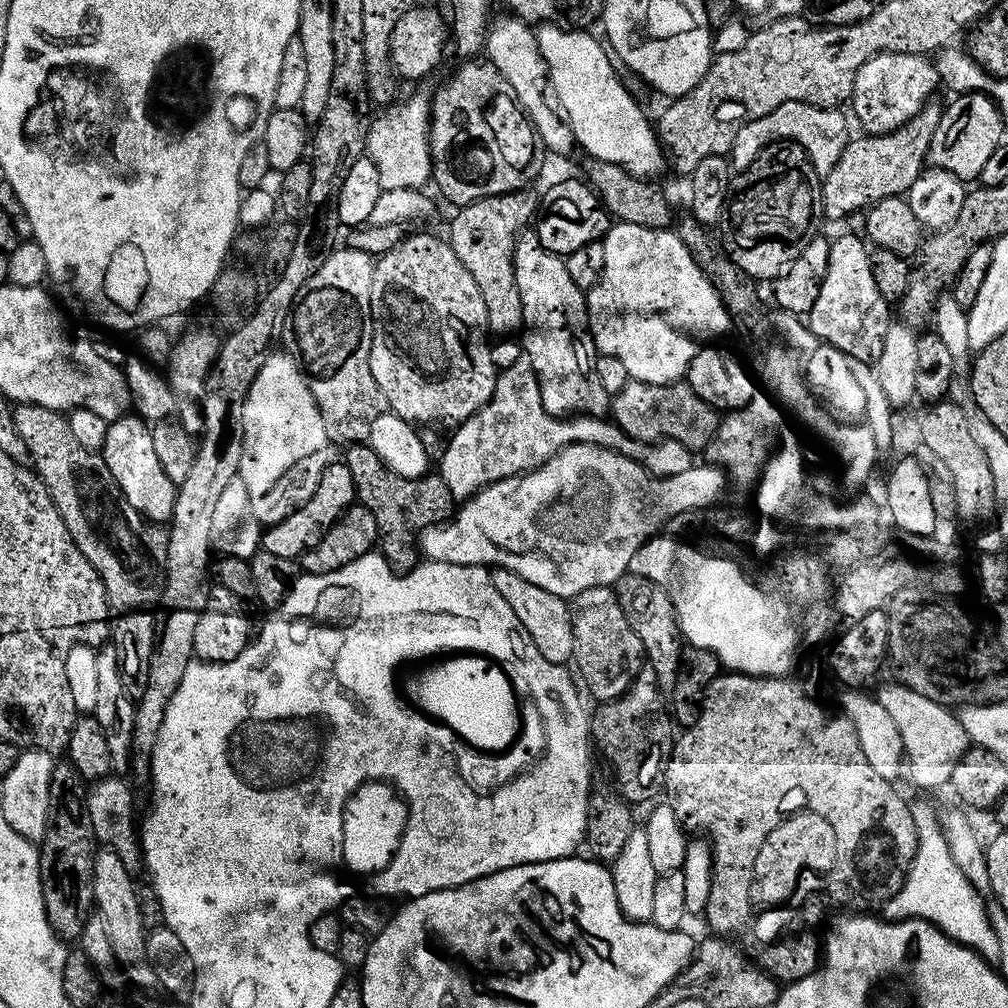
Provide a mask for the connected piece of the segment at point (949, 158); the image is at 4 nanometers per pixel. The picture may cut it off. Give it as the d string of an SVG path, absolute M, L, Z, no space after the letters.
M966 92L957 95L955 99L948 109L945 107L940 113L938 130L934 130L926 160L931 167L949 172L962 181L976 182L982 174L982 165L1005 139L1006 121L996 101L985 93Z

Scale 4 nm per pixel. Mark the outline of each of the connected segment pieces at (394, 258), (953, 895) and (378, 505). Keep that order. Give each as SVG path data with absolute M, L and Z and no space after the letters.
M420 232L417 236L405 235L402 240L386 253L375 257L372 265L372 281L370 282L370 310L372 311L372 345L370 346L370 374L374 374L374 382L382 390L387 407L401 416L403 420L410 420L423 426L431 420L456 420L463 422L473 416L480 407L492 396L498 375L498 365L492 360L493 345L488 345L490 333L488 319L486 318L486 302L482 302L482 294L478 294L478 285L470 270L458 262L452 245L447 239L431 236L428 232Z
M913 803L911 809L918 846L898 894L884 903L883 915L889 920L925 920L942 929L951 940L957 940L977 952L982 959L999 961L998 934L994 934L994 926L990 926L984 897L976 893L966 874L958 870L958 862L954 862L950 846L946 846L944 832L940 829L938 812L928 804Z
M352 446L342 456L343 463L348 465L350 474L354 478L356 487L356 499L362 505L363 511L368 512L374 518L378 533L378 548L385 560L400 574L408 574L417 567L418 561L418 533L422 528L429 528L431 524L445 523L453 515L454 497L446 486L446 482L439 474L429 474L420 480L407 480L398 474L394 474L389 468L384 467L383 462L371 446Z

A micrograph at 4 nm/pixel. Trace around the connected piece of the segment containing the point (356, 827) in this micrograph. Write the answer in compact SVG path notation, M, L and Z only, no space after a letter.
M379 779L360 784L344 807L344 825L339 850L342 864L344 860L345 866L360 876L371 877L381 872L392 861L396 847L404 837L407 824L408 805L391 783Z

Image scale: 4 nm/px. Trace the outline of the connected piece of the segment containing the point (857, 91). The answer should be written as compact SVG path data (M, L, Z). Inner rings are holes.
M879 52L871 56L856 71L850 107L856 111L856 120L870 136L885 136L912 120L933 99L932 91L938 85L936 65L927 55L915 56L909 52Z

